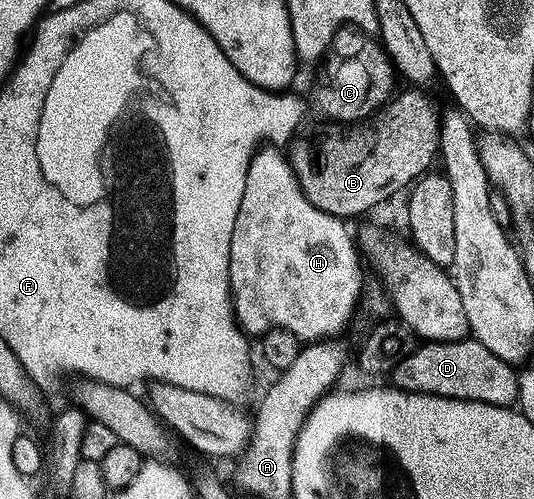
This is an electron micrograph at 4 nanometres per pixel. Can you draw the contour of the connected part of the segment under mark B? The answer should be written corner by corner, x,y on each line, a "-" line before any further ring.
405,88
401,95
398,93
372,119
373,126
357,124
352,128
333,128
322,138
314,142
292,143
287,157
293,165
295,176
301,185
301,191
323,212
342,220
350,220
356,214
365,214
368,210
376,208
380,202
385,202
396,190
408,191
413,183
430,169
429,166
438,157
441,148
441,115
442,111
425,95
421,88

